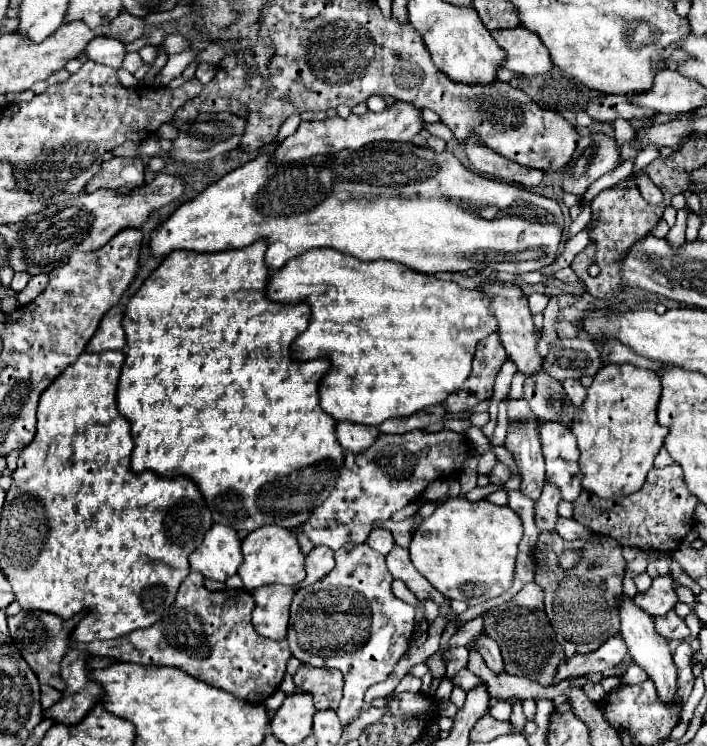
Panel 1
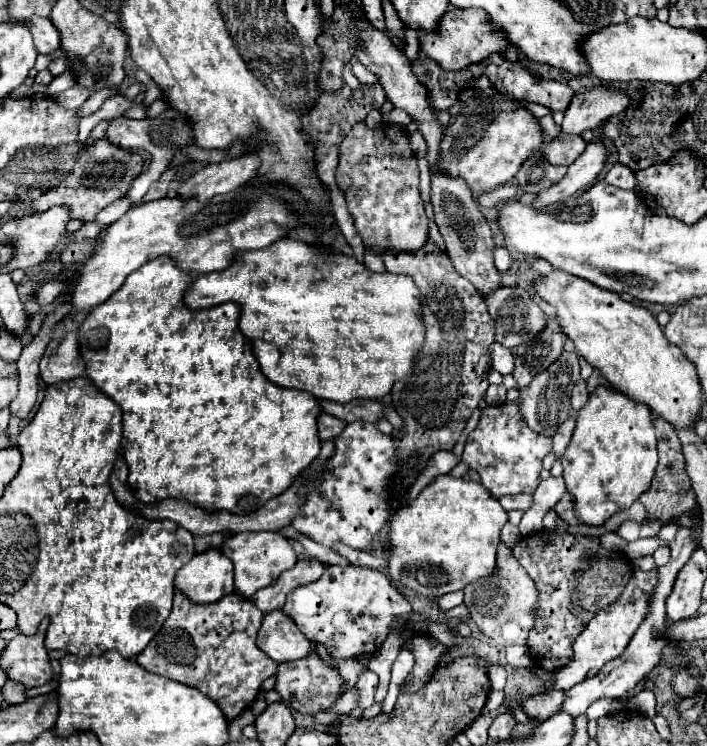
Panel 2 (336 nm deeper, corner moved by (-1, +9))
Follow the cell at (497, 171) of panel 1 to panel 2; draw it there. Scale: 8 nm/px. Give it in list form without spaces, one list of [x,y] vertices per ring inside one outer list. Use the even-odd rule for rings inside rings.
[[[560,133],[556,139],[552,139],[550,143],[544,145],[542,155],[552,165],[570,165],[584,151],[584,147],[586,147],[586,141],[580,135]]]

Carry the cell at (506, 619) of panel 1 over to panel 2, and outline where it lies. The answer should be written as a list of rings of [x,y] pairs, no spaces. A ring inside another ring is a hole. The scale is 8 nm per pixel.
[[[504,545],[498,547],[498,563],[490,577],[472,581],[464,589],[464,603],[470,609],[470,619],[478,629],[500,647],[526,645],[530,629],[534,627],[538,589],[522,565],[514,559],[512,551]]]

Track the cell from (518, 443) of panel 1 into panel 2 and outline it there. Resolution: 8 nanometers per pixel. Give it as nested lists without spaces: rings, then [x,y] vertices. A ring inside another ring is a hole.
[[[564,351],[556,363],[550,365],[550,369],[546,369],[544,373],[538,373],[538,377],[534,377],[534,381],[520,389],[520,413],[526,419],[526,425],[530,425],[530,429],[534,429],[536,433],[542,433],[544,437],[554,437],[554,433],[558,431],[558,425],[562,425],[566,421],[566,417],[570,417],[572,407],[570,407],[570,391],[576,385],[580,377],[580,365],[578,365],[578,355],[574,351]]]

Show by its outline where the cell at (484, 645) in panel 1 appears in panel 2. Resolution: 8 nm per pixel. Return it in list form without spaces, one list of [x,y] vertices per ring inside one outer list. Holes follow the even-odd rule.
[[[552,691],[552,693],[536,693],[536,695],[528,695],[524,697],[518,705],[522,707],[522,711],[530,717],[538,717],[540,721],[546,721],[548,717],[556,715],[560,711],[560,705],[564,701],[564,693]]]

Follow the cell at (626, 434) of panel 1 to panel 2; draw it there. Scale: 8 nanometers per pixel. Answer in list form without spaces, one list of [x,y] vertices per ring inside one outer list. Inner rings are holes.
[[[596,387],[590,393],[588,403],[578,411],[578,421],[570,439],[566,453],[562,455],[564,479],[568,493],[574,495],[574,511],[582,523],[602,525],[612,513],[630,507],[648,487],[658,465],[656,451],[656,435],[654,435],[654,419],[648,407],[628,399],[616,389]]]

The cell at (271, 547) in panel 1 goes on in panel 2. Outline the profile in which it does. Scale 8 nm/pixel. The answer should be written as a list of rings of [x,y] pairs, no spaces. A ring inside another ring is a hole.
[[[278,531],[230,535],[222,545],[222,553],[226,557],[230,557],[234,563],[234,593],[238,593],[246,599],[252,597],[258,589],[274,583],[282,571],[292,569],[298,561],[290,541],[284,535],[280,535]]]

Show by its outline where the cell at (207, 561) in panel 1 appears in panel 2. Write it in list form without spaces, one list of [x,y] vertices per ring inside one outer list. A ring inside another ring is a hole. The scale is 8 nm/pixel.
[[[208,547],[176,573],[174,585],[196,603],[214,603],[234,591],[232,579],[232,561],[222,557],[218,547]]]

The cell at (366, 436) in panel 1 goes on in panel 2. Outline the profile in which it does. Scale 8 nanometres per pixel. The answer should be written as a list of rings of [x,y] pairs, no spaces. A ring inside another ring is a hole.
[[[322,413],[318,417],[318,435],[322,441],[330,441],[330,439],[336,439],[342,429],[346,427],[346,423],[334,415],[328,415],[328,413]]]

